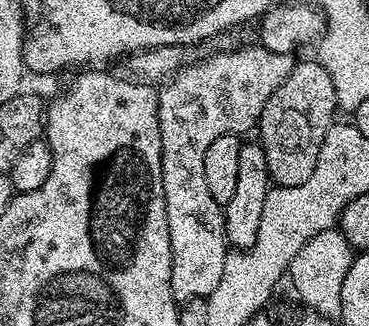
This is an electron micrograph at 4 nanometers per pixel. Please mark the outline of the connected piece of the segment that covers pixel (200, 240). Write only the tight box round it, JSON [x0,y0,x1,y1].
[158,43,293,303]

